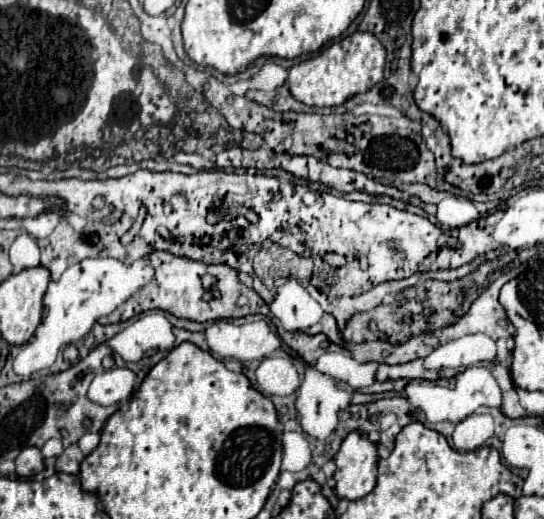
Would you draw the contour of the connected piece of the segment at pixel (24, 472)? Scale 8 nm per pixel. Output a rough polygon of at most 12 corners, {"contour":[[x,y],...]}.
{"contour":[[24,448],[16,458],[16,474],[32,478],[44,470],[38,448]]}

